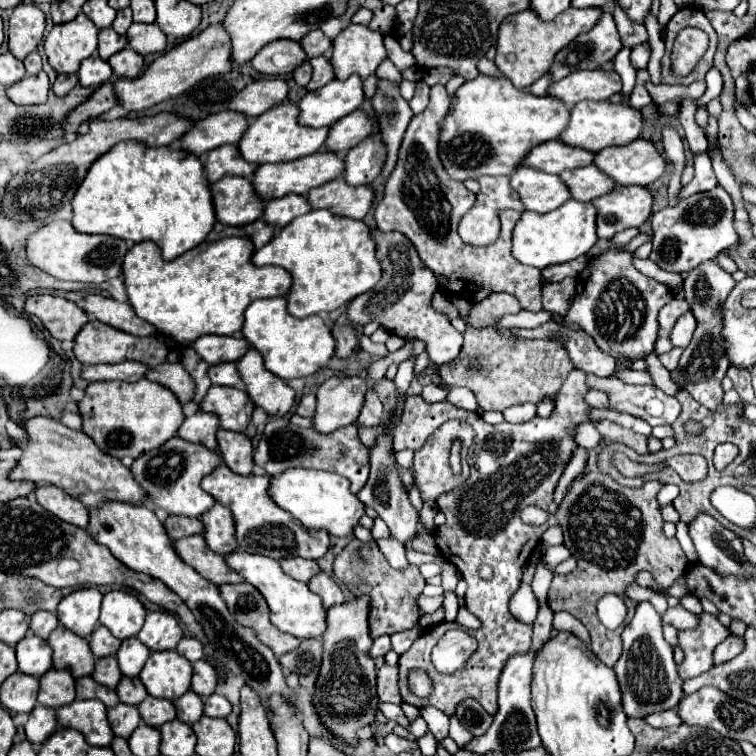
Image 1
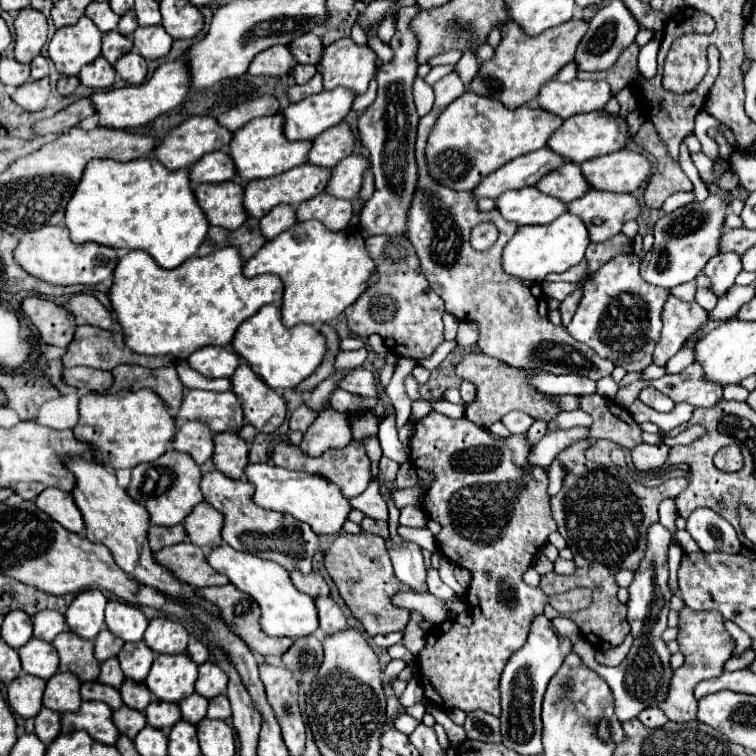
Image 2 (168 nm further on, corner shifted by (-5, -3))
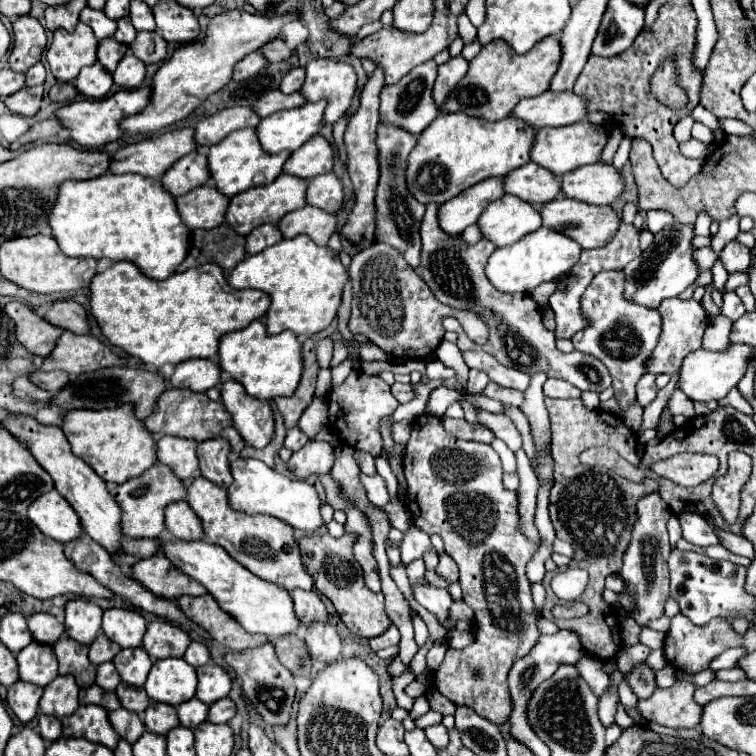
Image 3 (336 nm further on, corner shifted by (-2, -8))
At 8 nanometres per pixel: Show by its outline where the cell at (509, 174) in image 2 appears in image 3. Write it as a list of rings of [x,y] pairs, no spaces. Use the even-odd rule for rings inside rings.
[[[488,178],[474,188],[464,190],[438,208],[438,224],[450,236],[460,236],[466,226],[474,224],[486,204],[504,196],[502,178]]]

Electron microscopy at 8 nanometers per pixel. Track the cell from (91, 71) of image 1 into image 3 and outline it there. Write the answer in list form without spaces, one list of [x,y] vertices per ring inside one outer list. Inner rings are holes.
[[[94,64],[88,68],[82,68],[74,86],[80,94],[84,94],[86,98],[104,98],[108,94],[108,90],[112,88],[112,74],[106,72],[106,68],[102,68],[102,64]]]

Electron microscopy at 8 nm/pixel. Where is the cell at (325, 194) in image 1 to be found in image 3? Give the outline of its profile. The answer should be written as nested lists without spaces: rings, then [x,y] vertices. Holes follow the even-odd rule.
[[[304,206],[300,210],[286,214],[280,220],[278,230],[282,232],[284,238],[294,238],[298,234],[306,234],[318,246],[326,246],[328,238],[336,230],[336,214],[326,214],[314,206]]]

